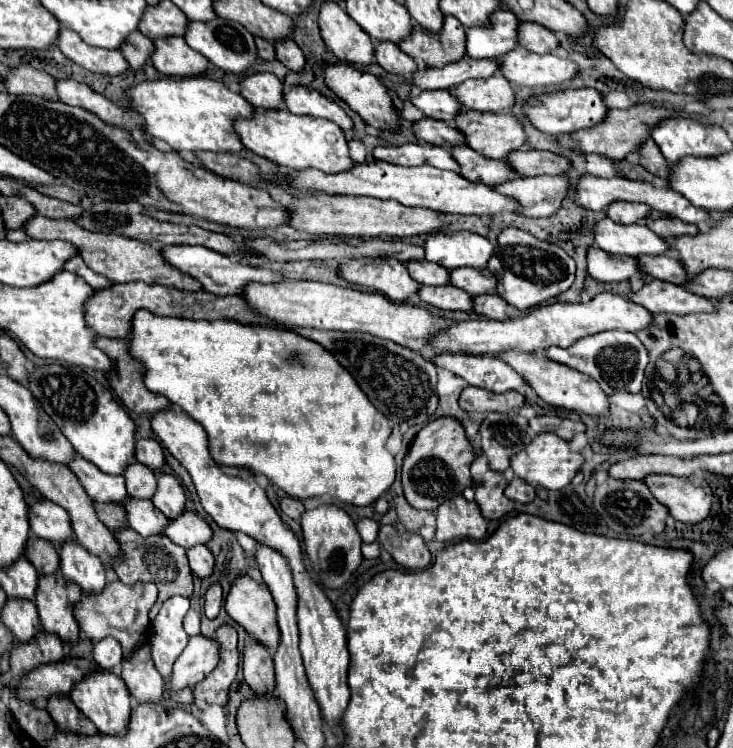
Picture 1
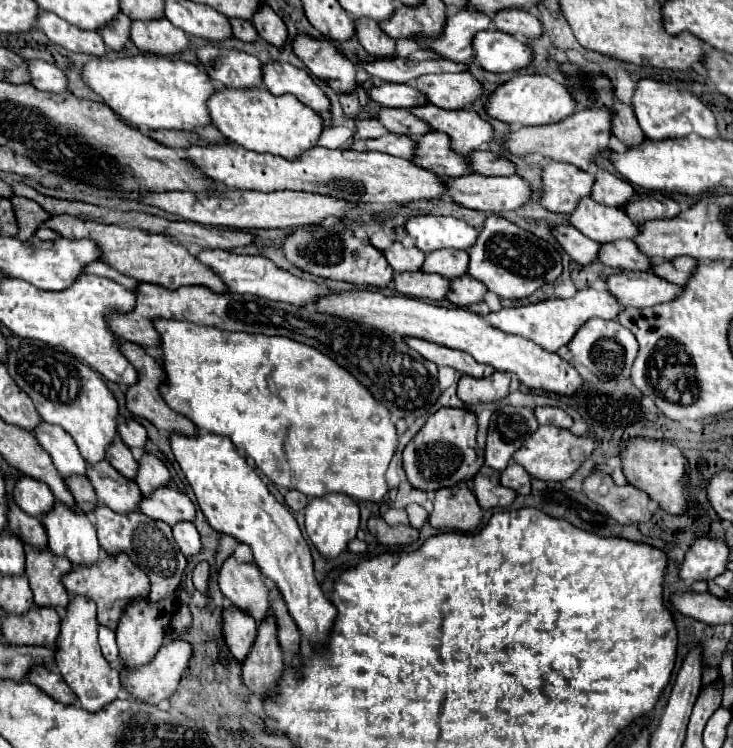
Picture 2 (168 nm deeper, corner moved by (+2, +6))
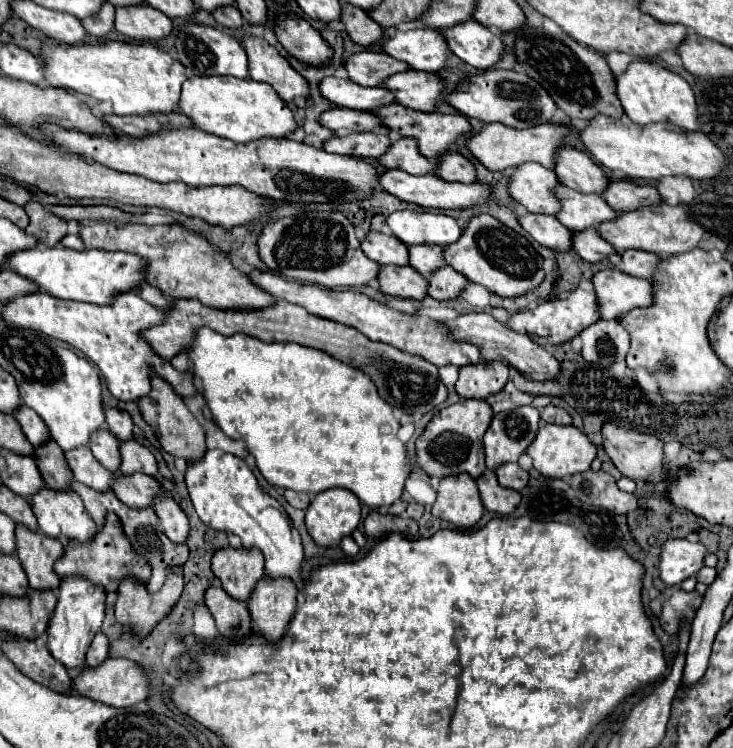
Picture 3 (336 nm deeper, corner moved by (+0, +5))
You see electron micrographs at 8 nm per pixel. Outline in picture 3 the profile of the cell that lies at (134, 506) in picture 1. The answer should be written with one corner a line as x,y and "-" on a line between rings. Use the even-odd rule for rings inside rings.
89,447
69,449
69,451
65,451
65,459
67,459
67,465
73,471
73,477
77,481
81,481
97,491
111,489
113,473
109,469
105,469
103,465
99,465
99,461
95,461

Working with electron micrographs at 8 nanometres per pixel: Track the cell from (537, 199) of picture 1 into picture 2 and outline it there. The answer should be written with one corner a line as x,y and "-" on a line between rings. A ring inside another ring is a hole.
459,176
457,180
449,180
453,184
453,200
465,208
475,208
483,212
505,212
505,210
517,210
525,202
531,200
531,184
521,176

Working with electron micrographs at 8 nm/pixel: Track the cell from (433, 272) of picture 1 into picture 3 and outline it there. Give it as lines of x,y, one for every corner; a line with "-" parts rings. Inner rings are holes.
369,231
361,241
361,249
379,265
407,265
407,245
403,245
395,235

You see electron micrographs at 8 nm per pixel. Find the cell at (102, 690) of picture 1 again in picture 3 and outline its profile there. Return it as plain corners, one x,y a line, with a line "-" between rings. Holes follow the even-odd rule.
65,577
61,579
57,591
57,605
47,625
47,647
51,655
63,663
65,667
79,667
85,669
83,657
87,653
87,645
93,641
97,631
103,625
105,617
105,591
101,585
87,581
85,577

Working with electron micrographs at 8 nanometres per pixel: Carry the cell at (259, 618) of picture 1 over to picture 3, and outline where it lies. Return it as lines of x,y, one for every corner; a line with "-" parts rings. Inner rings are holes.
223,547
213,555
211,569
231,597
247,601
255,581
263,575
263,553
247,547

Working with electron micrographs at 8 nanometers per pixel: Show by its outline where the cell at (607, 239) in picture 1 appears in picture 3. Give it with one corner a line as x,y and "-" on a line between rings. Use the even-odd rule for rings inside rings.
557,185
553,193
561,203
561,209
555,217
567,229
587,229
615,217
615,211
597,193
579,193
563,185

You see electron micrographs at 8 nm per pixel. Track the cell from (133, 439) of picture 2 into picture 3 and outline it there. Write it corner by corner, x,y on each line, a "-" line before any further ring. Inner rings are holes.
105,407
105,423
119,441
127,441
133,437
133,421
127,411

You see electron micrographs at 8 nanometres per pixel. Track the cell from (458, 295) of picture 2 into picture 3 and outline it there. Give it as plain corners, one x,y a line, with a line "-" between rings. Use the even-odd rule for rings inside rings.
449,265
437,269
433,275
427,277
427,293
433,299
453,299
461,293
461,289
467,285
469,281
459,277
459,273
455,273
455,269
451,269

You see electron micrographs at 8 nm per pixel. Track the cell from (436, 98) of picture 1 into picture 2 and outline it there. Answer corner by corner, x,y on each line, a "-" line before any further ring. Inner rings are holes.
387,82
373,88
369,92
369,98
387,108
409,108
411,110
411,108
429,104
427,96
419,92
417,88
407,86
407,84
387,84

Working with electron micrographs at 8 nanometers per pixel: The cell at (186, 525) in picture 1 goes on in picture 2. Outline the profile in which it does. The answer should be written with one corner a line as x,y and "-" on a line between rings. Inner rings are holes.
161,488
153,492
153,496
143,496
141,512
153,520
161,520
169,526
177,522
193,522
195,520
195,506
193,502
171,488

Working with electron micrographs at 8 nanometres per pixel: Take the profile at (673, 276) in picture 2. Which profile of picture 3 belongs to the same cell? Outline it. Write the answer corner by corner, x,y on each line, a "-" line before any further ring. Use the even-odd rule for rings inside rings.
629,249
629,251
621,253
621,263
617,265
617,269
621,269
627,275
633,275
633,277
651,279
657,263
659,263
659,257
655,253

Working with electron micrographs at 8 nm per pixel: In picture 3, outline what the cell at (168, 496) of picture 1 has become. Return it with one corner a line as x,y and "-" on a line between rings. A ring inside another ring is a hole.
135,439
123,441
119,443
119,451
121,451
121,471
123,473
147,473
147,475
155,475
157,473
157,463
153,453
139,445

